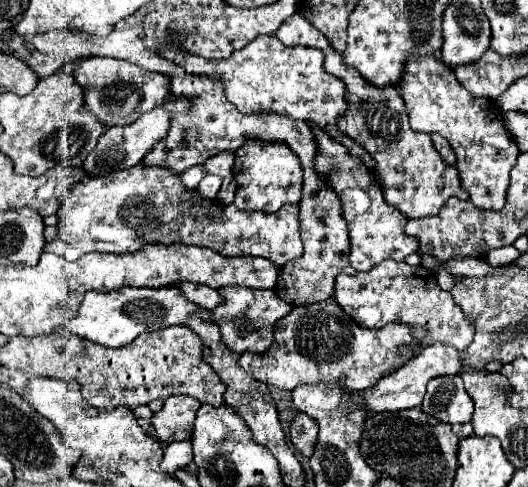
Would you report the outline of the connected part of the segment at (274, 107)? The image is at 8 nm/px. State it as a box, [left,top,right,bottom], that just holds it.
[159,32,373,162]

